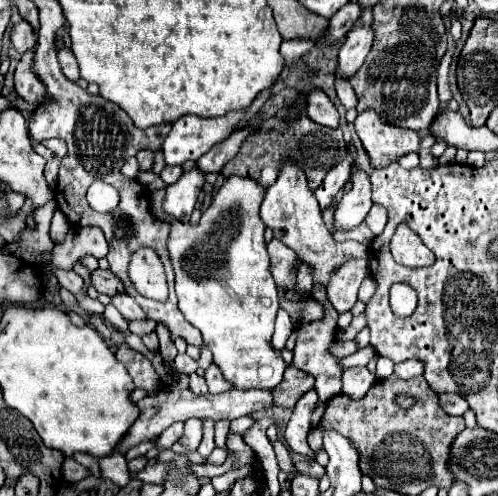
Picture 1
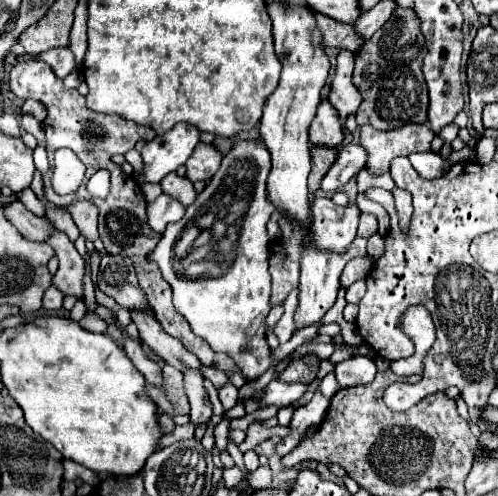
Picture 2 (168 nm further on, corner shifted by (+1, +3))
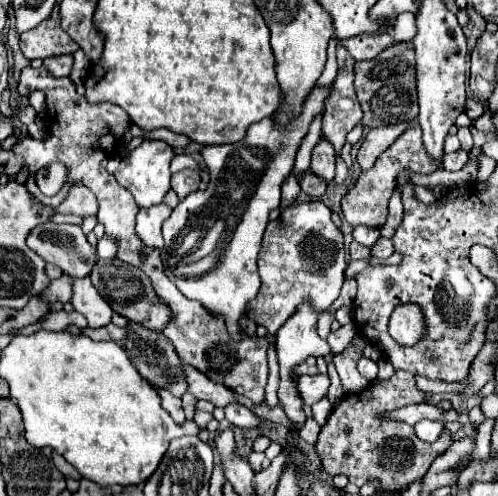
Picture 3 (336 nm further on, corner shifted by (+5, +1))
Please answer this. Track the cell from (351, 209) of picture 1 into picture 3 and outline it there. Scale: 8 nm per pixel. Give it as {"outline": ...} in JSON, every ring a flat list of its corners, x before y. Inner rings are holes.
{"outline":[[310,199,294,203,276,221,270,221,258,255,258,271,262,287,250,303,250,319,264,325,270,335,276,335,302,299,310,299,318,313,326,311,340,295,346,271,344,235,332,223,330,209,322,201]]}

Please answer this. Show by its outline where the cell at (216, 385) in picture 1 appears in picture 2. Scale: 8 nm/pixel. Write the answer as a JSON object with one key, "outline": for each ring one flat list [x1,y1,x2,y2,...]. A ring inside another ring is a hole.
{"outline":[[228,383,222,389,218,389,218,397,220,397,224,409,228,411,228,409,232,409,238,403,238,389,232,383]]}

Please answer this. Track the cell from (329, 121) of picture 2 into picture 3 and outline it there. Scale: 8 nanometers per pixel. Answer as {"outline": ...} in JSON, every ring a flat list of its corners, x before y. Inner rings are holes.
{"outline":[[320,139,312,151,310,171,330,183,334,179,334,161,336,161,334,147,330,147,330,143,326,139]]}

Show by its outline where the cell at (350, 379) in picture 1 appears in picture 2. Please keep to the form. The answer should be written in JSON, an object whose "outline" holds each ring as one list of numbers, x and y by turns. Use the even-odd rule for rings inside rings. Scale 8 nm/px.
{"outline":[[354,355,346,361,340,361,334,365,334,375,340,387,356,387,356,385,368,385,376,377,376,365,370,357]]}

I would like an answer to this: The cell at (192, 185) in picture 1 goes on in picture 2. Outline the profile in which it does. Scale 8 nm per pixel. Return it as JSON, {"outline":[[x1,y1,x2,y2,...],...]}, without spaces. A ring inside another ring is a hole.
{"outline":[[164,193,156,199,156,201,150,201,146,205,146,215,148,215,148,225,150,229,154,229,156,233,164,233,166,225,168,223,174,223,174,221,180,221,184,217,184,207,182,203,174,201,172,197,166,197]]}

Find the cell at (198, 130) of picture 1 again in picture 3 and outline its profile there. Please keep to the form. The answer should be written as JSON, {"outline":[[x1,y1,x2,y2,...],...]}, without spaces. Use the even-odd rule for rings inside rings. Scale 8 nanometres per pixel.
{"outline":[[156,139,144,141,136,149,132,149,132,153,120,163,114,177,122,187,126,187,134,195,138,207,152,207,162,203,166,191,170,189,170,161,174,157,176,153,168,143,156,141]]}

